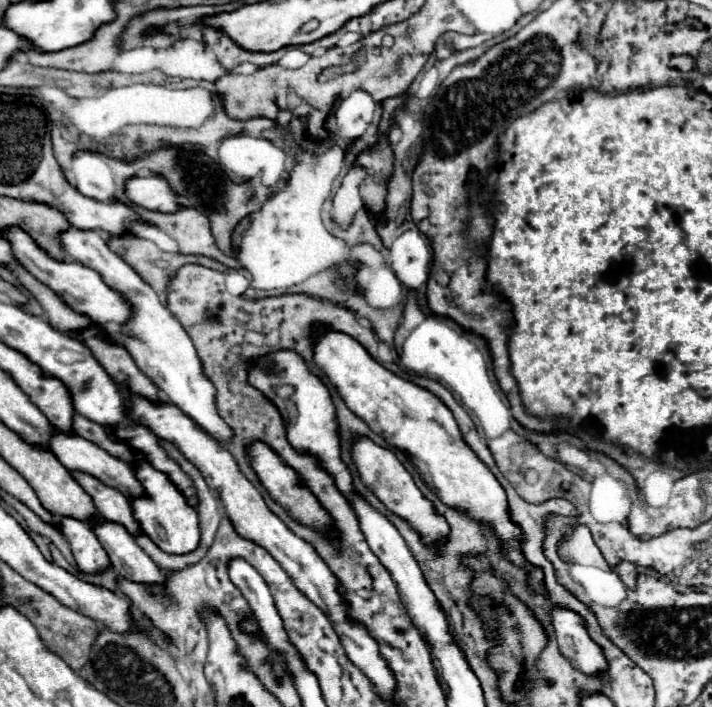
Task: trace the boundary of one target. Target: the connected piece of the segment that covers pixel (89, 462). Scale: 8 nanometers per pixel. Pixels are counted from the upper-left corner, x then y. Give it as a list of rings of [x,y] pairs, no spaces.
[[[54,430],[54,444],[50,444],[50,450],[54,452],[54,456],[56,456],[70,472],[74,472],[74,470],[76,470],[76,472],[86,472],[86,474],[98,478],[102,484],[116,488],[116,490],[122,492],[128,500],[134,500],[134,498],[144,496],[144,486],[142,486],[140,480],[136,478],[134,470],[132,470],[126,462],[122,462],[122,460],[110,456],[106,450],[102,450],[100,446],[96,446],[94,442],[90,442],[90,440],[86,440],[86,438],[80,438],[80,436],[62,436],[62,432]]]

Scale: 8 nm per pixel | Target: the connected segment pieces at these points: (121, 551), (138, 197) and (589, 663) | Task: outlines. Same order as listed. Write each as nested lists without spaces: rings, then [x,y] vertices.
[[[106,520],[94,522],[92,528],[100,544],[106,548],[114,570],[122,578],[138,584],[150,584],[150,586],[166,584],[164,572],[150,560],[146,552],[142,552],[142,548],[126,532],[126,528]]]
[[[162,176],[130,178],[126,184],[126,196],[130,202],[146,210],[176,212],[180,208],[178,194],[170,188],[170,184]]]
[[[562,608],[552,610],[552,624],[558,636],[560,652],[574,664],[574,668],[594,674],[606,668],[606,658],[602,656],[602,648],[590,640],[582,618],[576,612],[568,612]]]

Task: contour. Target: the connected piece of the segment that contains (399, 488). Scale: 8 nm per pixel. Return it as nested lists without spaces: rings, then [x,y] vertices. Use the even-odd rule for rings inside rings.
[[[358,438],[352,448],[352,460],[358,466],[358,474],[362,482],[386,504],[388,510],[392,510],[394,514],[410,522],[410,526],[422,536],[426,544],[444,540],[448,536],[448,522],[440,514],[434,512],[432,502],[424,498],[424,494],[416,488],[412,476],[406,472],[406,468],[400,464],[400,460],[390,450],[376,446],[368,438]]]

